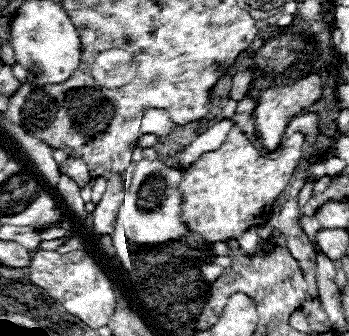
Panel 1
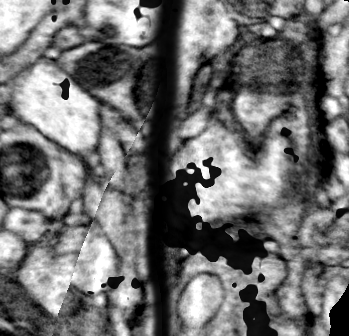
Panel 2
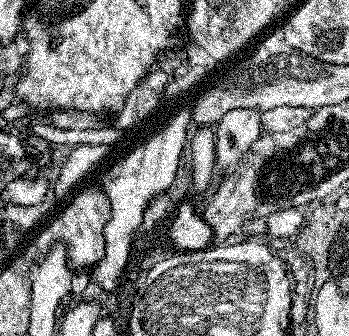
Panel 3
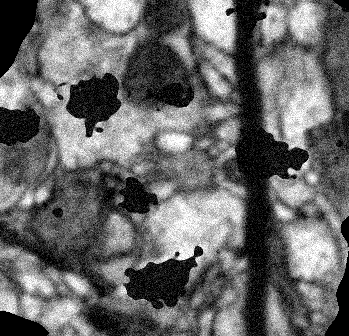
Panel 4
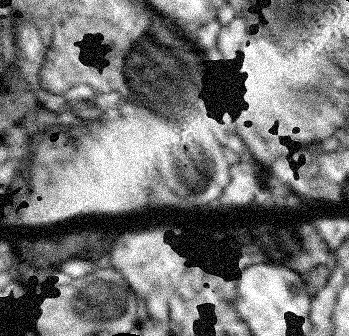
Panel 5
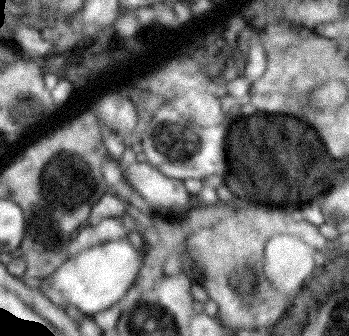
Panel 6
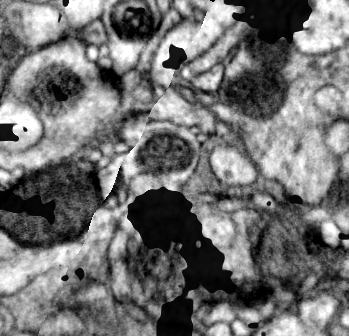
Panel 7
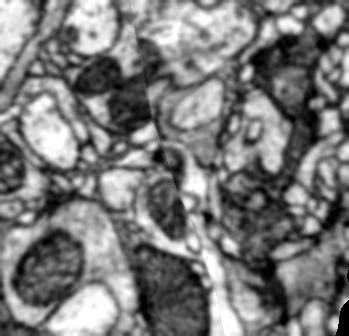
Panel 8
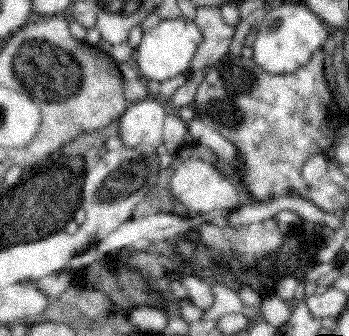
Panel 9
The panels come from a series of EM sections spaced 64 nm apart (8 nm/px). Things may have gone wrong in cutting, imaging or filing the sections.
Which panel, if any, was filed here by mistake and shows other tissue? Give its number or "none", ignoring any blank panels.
3

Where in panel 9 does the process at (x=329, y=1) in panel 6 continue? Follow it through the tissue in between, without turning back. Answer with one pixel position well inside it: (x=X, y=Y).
(x=43, y=335)

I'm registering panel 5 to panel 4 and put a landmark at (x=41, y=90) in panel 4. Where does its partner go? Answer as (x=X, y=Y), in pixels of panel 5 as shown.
(x=158, y=321)

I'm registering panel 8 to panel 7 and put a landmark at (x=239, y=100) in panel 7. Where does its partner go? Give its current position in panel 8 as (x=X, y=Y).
(x=131, y=120)

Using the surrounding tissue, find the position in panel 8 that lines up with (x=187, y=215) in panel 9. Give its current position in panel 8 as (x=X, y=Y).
(x=222, y=122)

